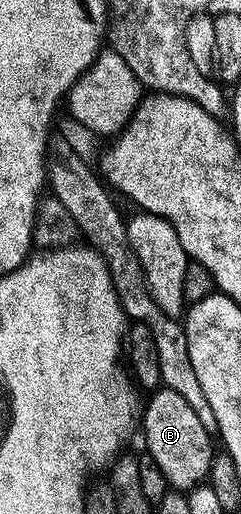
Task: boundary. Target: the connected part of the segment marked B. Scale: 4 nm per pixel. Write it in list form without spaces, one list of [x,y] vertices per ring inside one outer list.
[[[159,387],[149,397],[150,402],[147,405],[145,402],[140,413],[140,433],[146,436],[145,452],[156,459],[156,467],[164,471],[164,479],[171,490],[195,489],[209,478],[210,465],[214,462],[216,445],[211,430],[200,423],[196,411],[192,411],[192,407],[188,407],[187,401],[181,395],[176,395],[176,391]]]

